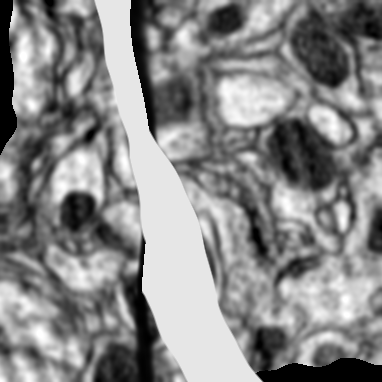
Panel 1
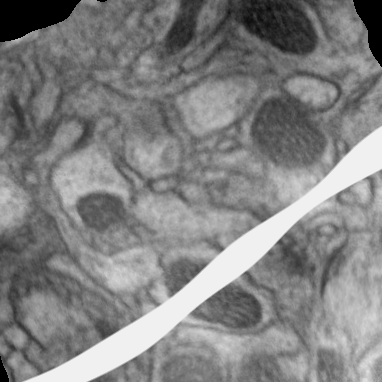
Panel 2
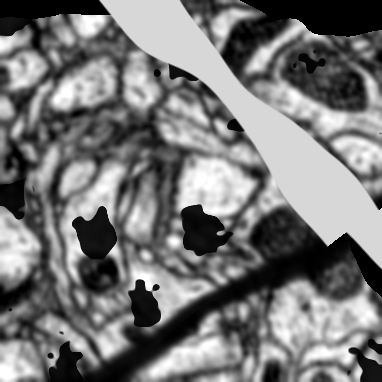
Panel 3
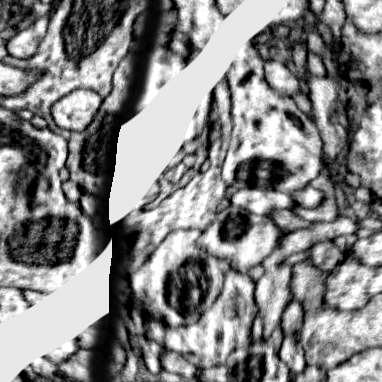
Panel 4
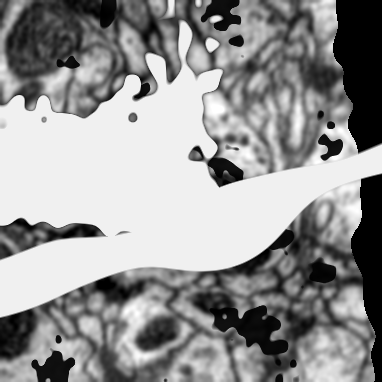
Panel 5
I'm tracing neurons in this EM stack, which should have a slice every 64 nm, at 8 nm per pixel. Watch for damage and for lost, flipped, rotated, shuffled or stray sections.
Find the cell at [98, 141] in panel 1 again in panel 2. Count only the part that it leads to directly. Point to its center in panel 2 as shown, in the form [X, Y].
[97, 127]

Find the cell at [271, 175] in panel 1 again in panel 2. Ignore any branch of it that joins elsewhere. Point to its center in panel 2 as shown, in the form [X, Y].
[235, 159]

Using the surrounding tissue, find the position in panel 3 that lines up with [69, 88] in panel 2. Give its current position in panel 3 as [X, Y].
[82, 130]

